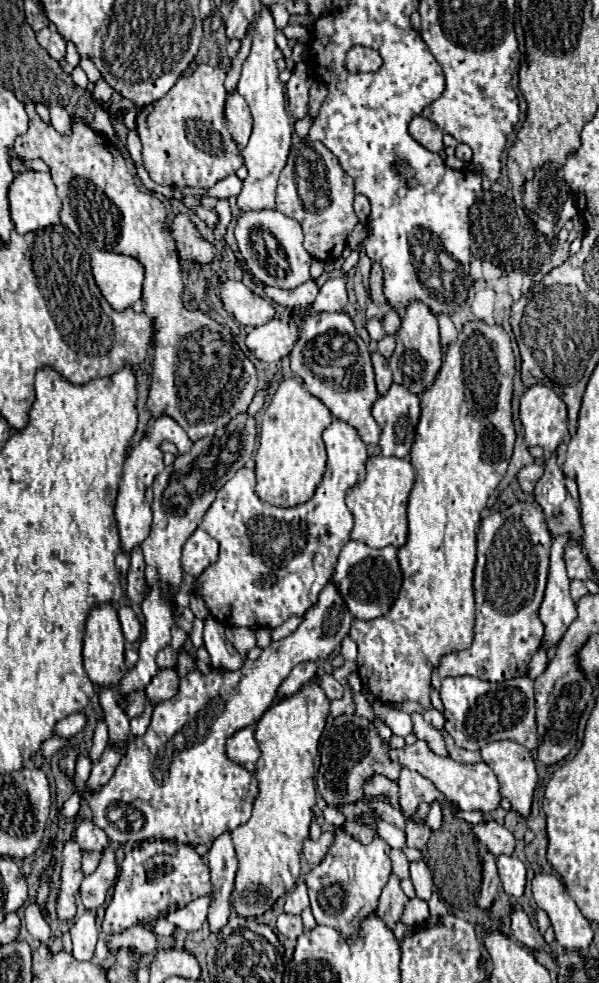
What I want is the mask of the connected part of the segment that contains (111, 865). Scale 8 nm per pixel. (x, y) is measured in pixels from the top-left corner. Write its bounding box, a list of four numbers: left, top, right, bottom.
[80,846,118,910]

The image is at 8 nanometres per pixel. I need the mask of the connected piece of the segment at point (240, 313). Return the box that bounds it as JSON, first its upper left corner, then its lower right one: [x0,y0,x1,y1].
[222,280,276,328]

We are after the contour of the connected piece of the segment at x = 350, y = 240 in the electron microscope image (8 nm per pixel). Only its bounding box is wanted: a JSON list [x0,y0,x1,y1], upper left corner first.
[347,222,368,249]

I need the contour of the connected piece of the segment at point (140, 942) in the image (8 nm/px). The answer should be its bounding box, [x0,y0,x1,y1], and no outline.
[108,924,158,954]

